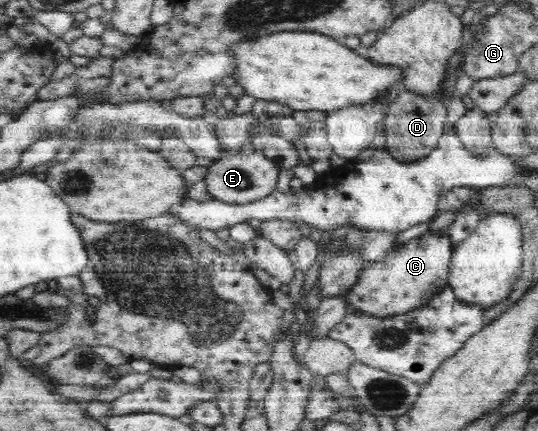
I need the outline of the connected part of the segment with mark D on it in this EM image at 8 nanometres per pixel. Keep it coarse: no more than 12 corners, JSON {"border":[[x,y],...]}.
{"border":[[407,90],[383,121],[384,149],[401,163],[443,135],[443,97]]}

